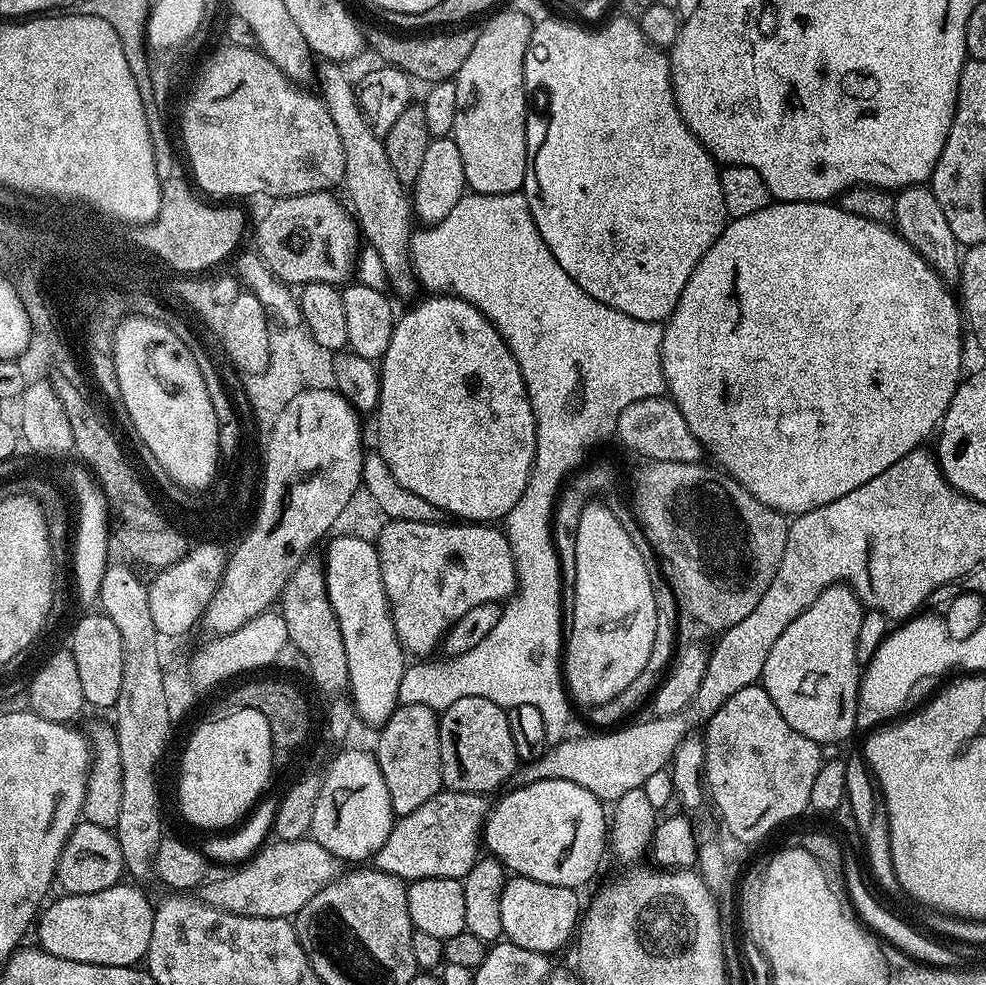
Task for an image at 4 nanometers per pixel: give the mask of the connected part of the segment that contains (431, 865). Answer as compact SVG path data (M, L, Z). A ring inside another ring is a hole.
M442 790L430 802L422 802L414 814L399 817L390 830L390 838L382 842L382 850L374 857L374 867L378 872L396 876L399 880L411 882L422 878L450 878L463 881L464 876L482 856L482 829L488 818L490 800L478 792L449 792Z

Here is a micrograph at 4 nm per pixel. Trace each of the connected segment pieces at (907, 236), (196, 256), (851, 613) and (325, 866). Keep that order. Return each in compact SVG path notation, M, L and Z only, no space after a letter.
M911 184L908 188L899 189L895 198L895 231L940 275L941 280L959 281L962 246L954 238L954 230L950 230L950 222L946 222L946 214L942 206L938 206L938 198L934 198L931 187Z
M191 187L183 191L169 190L168 196L160 193L154 243L161 265L168 267L169 264L178 272L176 274L204 274L207 268L222 263L233 251L232 256L240 248L240 239L244 236L244 216L238 209L215 208L212 204L203 204L199 198Z
M831 584L826 590L822 590L822 594L818 594L818 598L814 598L812 605L806 610L802 610L802 614L798 614L798 618L794 618L794 622L790 622L790 626L786 626L786 630L782 630L782 638L778 638L778 642L774 642L770 654L766 654L762 686L766 690L766 694L770 694L770 702L774 702L774 706L778 706L778 714L782 714L782 718L786 718L786 722L790 722L790 726L794 726L794 730L798 730L798 734L802 734L808 740L813 740L818 745L836 744L839 740L846 739L851 732L857 731L856 695L860 692L862 665L856 660L856 651L858 650L858 629L862 626L865 611L864 605L860 603L856 593L847 584Z
M276 838L271 842L265 843L243 866L237 867L237 872L229 871L228 884L220 884L220 888L216 888L220 896L232 888L232 904L224 904L222 910L250 918L287 920L295 917L302 906L306 906L306 902L318 894L318 890L336 879L338 861L318 841L311 838L294 841Z

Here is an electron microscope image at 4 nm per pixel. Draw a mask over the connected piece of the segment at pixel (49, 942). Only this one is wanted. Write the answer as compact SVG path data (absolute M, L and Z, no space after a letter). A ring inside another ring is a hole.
M121 882L94 894L61 897L39 913L34 928L34 936L36 932L39 947L44 951L70 962L123 968L139 965L147 957L155 907L139 885Z

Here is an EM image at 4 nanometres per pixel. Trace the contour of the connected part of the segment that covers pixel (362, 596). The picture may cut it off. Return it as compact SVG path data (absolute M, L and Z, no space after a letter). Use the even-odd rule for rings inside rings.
M337 534L333 535L327 544L328 549L325 550L324 556L322 555L326 594L330 598L330 606L334 608L338 626L342 630L342 646L346 646L348 688L350 693L352 692L350 701L355 708L359 723L369 724L373 730L379 730L398 707L398 685L402 682L402 674L406 671L406 653L396 637L392 611L388 609L378 550L373 541Z

